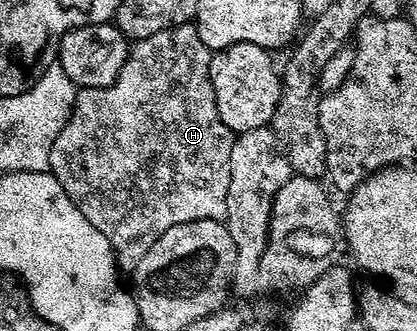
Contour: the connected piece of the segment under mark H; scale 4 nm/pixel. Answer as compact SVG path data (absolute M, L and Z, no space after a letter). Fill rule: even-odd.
M193 23L181 24L168 30L160 30L160 34L152 34L143 40L133 41L129 45L126 61L112 86L107 88L78 88L74 94L74 105L70 111L68 122L64 130L52 142L52 154L50 155L49 171L58 179L60 186L72 198L74 205L108 238L110 248L114 251L116 263L119 269L132 270L144 258L148 246L164 234L164 230L172 230L172 226L180 226L184 222L196 222L197 220L221 220L226 218L226 203L228 202L228 182L230 181L230 163L232 162L232 146L235 133L220 122L220 114L216 110L216 94L212 90L212 78L210 77L209 48L200 42L200 34Z

